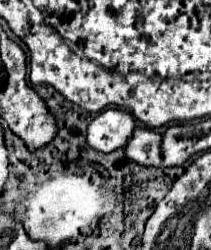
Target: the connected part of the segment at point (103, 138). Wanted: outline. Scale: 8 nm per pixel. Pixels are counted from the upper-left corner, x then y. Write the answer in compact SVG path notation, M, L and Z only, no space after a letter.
M105 109L87 127L87 143L101 151L111 153L127 143L135 129L135 121L127 111Z

